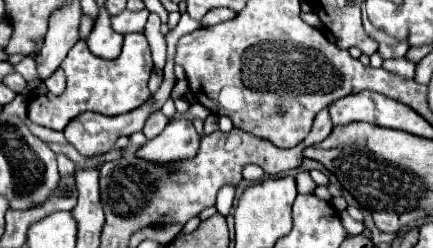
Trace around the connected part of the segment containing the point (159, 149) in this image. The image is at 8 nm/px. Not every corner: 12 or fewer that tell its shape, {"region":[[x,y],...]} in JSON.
{"region":[[172,120],[136,156],[170,162],[196,154],[190,120]]}

